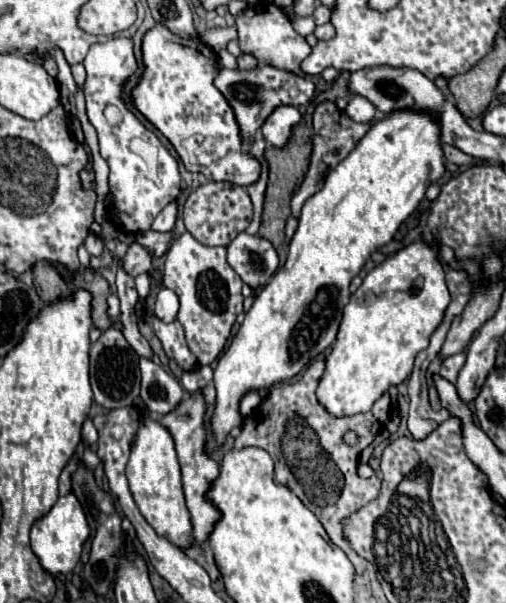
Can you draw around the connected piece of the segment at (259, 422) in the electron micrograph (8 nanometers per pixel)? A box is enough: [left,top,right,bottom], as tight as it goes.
[235,360,391,574]

